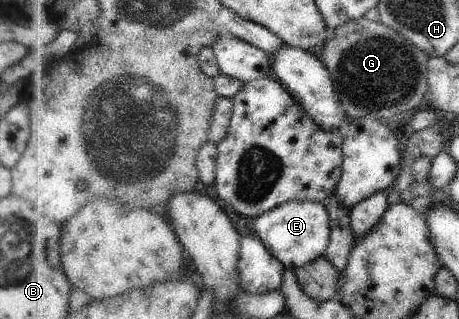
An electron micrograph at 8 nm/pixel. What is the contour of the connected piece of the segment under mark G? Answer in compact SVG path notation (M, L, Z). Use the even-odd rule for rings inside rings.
M366 16L348 21L335 29L323 47L322 60L333 74L337 93L351 120L391 119L417 109L423 99L426 101L430 90L428 63L431 56L386 23Z

